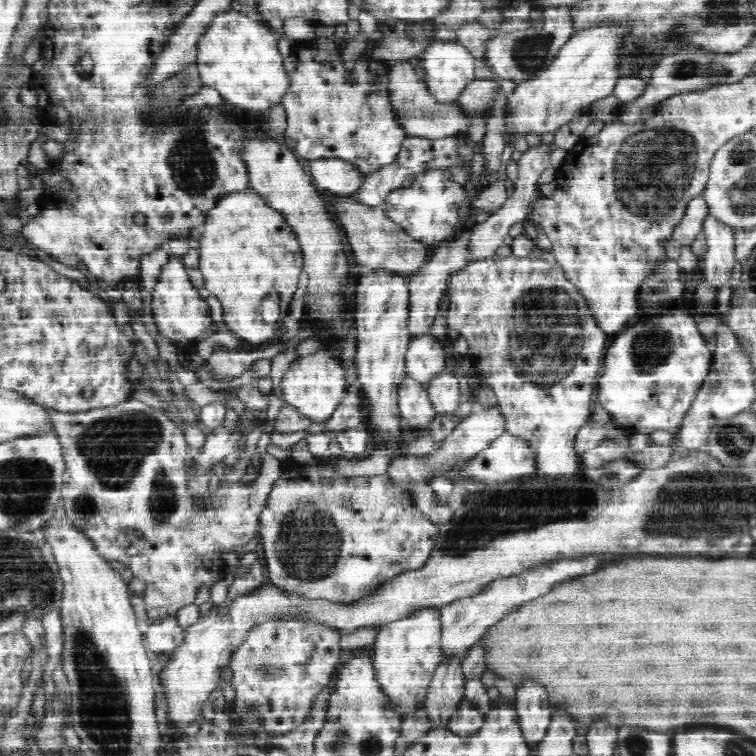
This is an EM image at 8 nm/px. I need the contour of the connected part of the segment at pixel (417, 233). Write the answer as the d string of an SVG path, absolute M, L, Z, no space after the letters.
M442 169L415 175L410 187L393 190L382 205L391 221L397 222L410 236L426 245L435 247L447 242L458 224L458 208L465 198L460 184L448 179Z

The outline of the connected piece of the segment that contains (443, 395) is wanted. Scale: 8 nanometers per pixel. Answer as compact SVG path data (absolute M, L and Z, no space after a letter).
M444 371L430 381L425 391L436 411L442 416L454 415L460 406L459 373Z

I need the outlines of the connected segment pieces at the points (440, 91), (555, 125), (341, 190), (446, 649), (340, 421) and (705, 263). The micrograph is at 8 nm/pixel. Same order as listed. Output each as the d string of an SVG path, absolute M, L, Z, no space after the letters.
M436 40L424 52L424 64L422 64L424 84L428 94L436 102L449 105L461 98L466 86L476 79L474 56L460 42Z
M612 27L573 33L546 72L519 83L512 94L506 95L502 113L505 147L512 146L518 136L526 138L527 134L541 137L544 134L554 135L557 130L562 130L562 126L582 116L590 104L613 95L619 80L615 60L618 50L616 46L622 40L620 34L622 31L616 31Z
M314 158L305 161L315 186L339 196L350 196L362 182L362 174L348 161L339 158Z
M582 556L579 559L554 562L540 570L526 570L522 574L490 583L480 594L461 598L451 602L450 605L438 608L441 615L440 663L462 662L468 651L482 638L488 626L498 622L506 612L514 610L516 606L520 606L532 598L546 594L546 590L550 590L552 584L560 582L560 580L594 572L594 568L598 566L598 562L602 558L604 556Z
M356 389L346 393L338 408L322 426L322 434L336 434L351 428L360 429L364 425L362 397Z
M708 215L703 222L703 233L707 238L705 251L699 257L704 283L714 291L730 284L732 270L736 266L734 231Z

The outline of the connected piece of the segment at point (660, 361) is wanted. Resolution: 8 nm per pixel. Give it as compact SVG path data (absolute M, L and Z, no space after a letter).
M685 305L684 312L658 315L632 324L632 328L622 332L607 348L602 372L597 376L598 390L595 394L598 394L600 406L608 410L610 416L614 414L614 427L628 438L635 434L650 435L655 430L676 432L683 423L713 363L713 354L696 327L697 320Z

